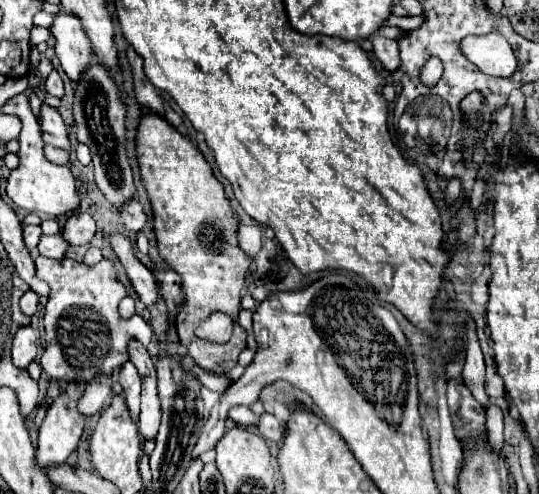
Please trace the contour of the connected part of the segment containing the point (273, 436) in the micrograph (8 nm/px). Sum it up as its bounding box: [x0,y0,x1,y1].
[257,413,285,443]

